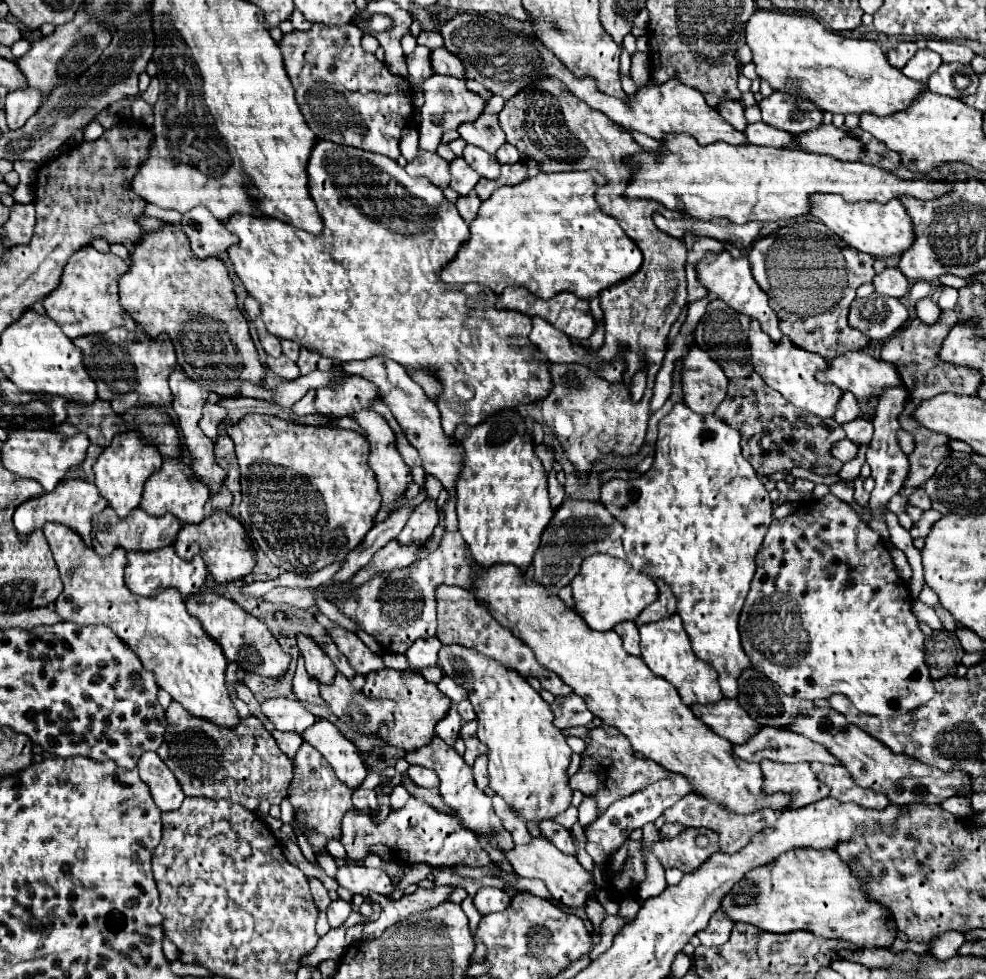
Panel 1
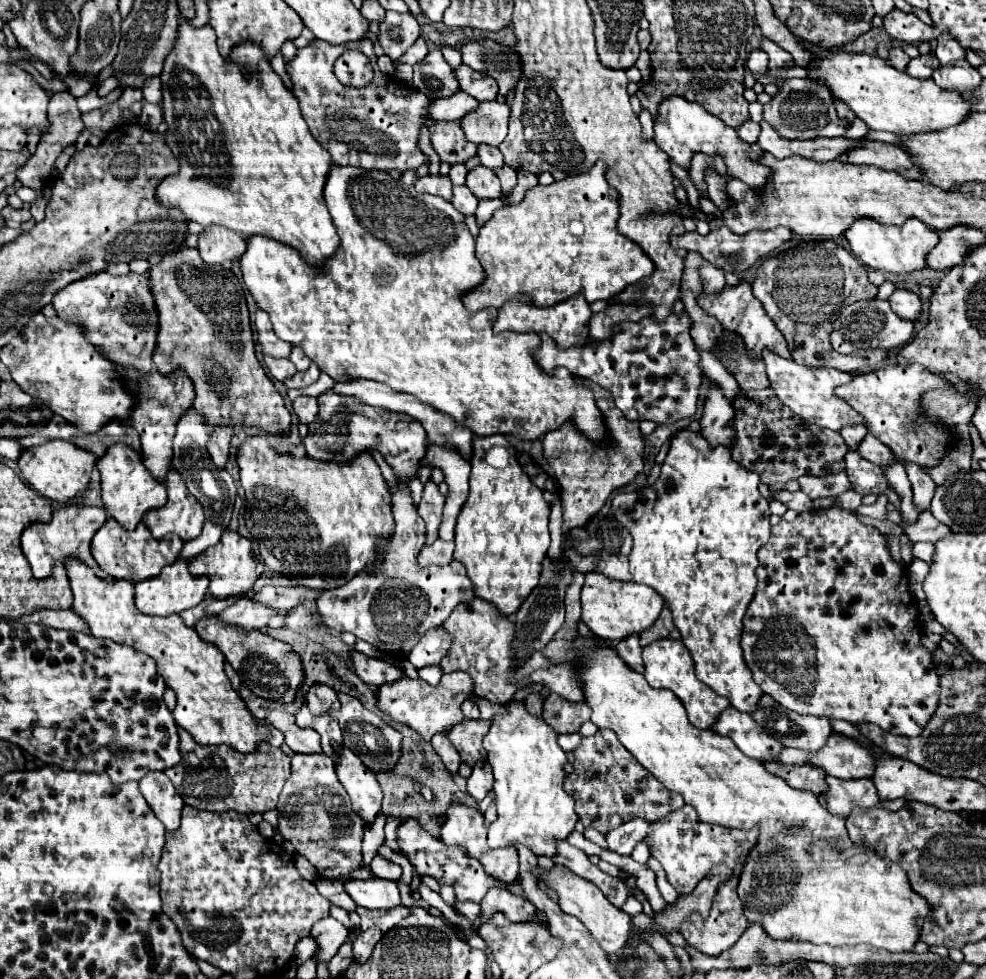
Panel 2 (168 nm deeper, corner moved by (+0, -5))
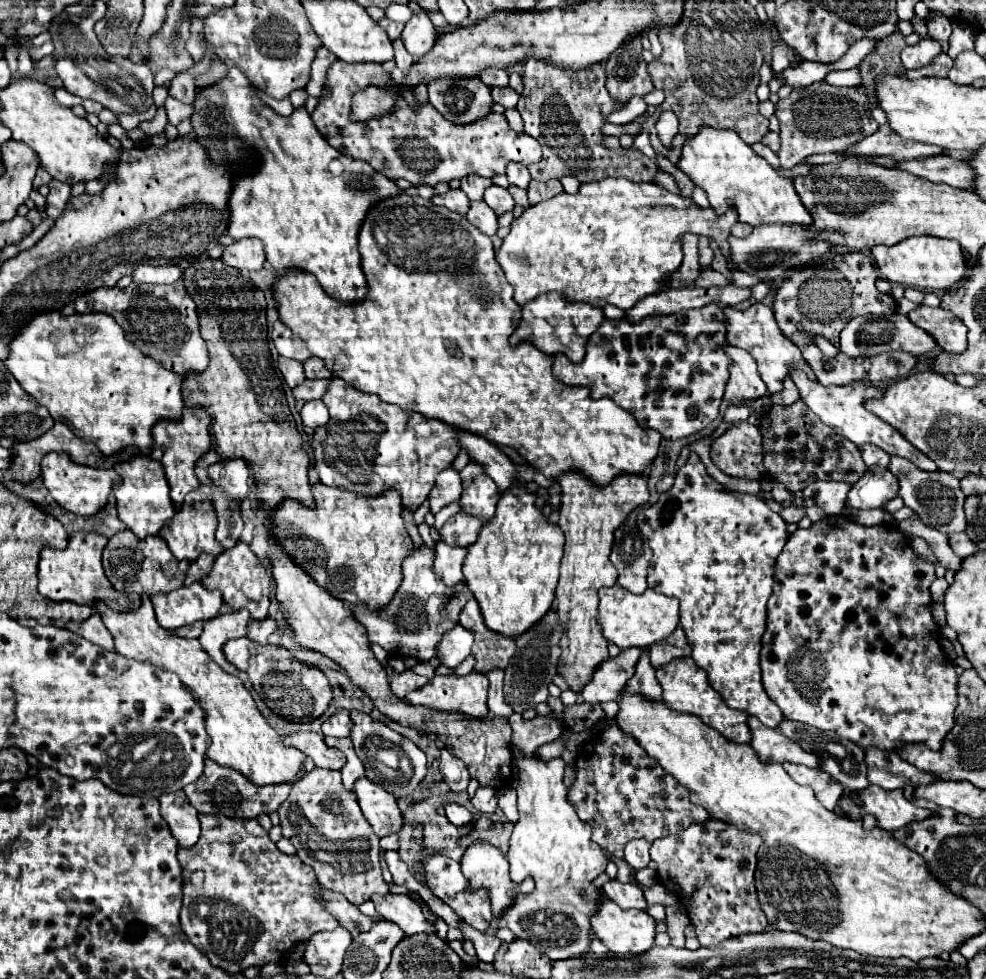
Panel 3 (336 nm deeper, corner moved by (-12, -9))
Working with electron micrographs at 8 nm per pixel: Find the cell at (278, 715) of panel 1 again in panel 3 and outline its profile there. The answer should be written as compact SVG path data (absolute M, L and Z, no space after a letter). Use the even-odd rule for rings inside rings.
M292 733L284 739L284 745L300 749L306 757L310 757L316 763L316 767L322 767L322 769L340 771L346 763L346 757L342 755L342 751L328 747L320 733Z

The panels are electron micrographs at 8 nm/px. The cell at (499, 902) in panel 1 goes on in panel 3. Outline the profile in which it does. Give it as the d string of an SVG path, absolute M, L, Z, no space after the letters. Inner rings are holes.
M514 753L514 769L518 779L514 779L514 789L518 793L518 811L520 819L514 825L514 833L510 839L508 849L508 863L510 863L510 879L514 883L522 883L526 877L532 877L536 883L536 889L530 895L522 895L506 915L502 915L502 927L508 927L518 939L530 941L540 953L544 953L550 959L570 959L578 957L582 953L588 953L590 941L592 941L592 925L590 917L598 911L600 897L604 895L602 889L598 889L592 881L606 871L608 859L604 851L590 841L590 827L582 823L566 801L566 787L562 783L564 767L566 763L562 759L552 759L548 763L540 761L536 755L524 757L520 753Z

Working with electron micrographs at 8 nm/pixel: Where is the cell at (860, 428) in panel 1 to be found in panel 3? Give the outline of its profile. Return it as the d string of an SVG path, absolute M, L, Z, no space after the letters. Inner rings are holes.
M892 457L888 469L898 477L898 483L900 483L898 495L904 499L904 505L910 507L920 517L922 523L946 535L966 531L968 527L966 515L964 515L966 495L960 491L960 481L954 475L944 473L944 471L932 471L932 473L920 471L918 467L914 467L910 461L902 457Z

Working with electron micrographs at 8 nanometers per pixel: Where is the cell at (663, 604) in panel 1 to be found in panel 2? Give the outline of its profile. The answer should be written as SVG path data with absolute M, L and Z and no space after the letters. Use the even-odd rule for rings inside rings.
M664 605L660 617L654 621L652 627L648 627L646 631L640 633L640 645L650 645L652 641L656 639L662 639L662 637L668 637L668 639L680 639L680 631L676 629L674 621L672 621L672 613L668 609L668 605Z

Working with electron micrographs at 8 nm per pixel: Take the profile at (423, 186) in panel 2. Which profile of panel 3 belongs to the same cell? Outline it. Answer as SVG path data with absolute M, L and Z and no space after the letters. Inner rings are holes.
M450 189L444 195L436 195L436 197L432 197L432 203L446 207L446 209L460 213L460 215L466 215L468 207L470 207L470 201L466 199L466 195L462 195L462 189Z

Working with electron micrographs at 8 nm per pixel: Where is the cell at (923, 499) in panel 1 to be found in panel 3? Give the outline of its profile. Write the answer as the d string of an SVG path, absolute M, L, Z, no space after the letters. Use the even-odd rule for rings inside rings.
M792 371L790 377L796 383L796 387L800 389L802 401L822 419L822 423L826 423L828 427L832 427L834 433L846 437L848 441L852 441L858 447L862 447L866 443L868 445L876 445L882 451L886 451L888 455L896 455L896 457L904 457L904 459L912 461L918 469L924 469L924 471L936 471L938 469L938 467L934 467L932 459L928 459L922 451L918 451L914 445L910 445L892 425L888 425L886 421L878 419L874 413L870 413L864 407L864 401L874 399L874 397L882 397L884 389L880 391L876 387L866 387L862 383L850 383L846 387L824 387L818 381L808 379L808 375L800 373L800 371Z

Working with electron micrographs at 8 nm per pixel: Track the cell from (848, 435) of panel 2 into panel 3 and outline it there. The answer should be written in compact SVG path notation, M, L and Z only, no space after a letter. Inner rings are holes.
M866 445L866 447L860 447L860 451L862 451L862 459L864 459L866 467L874 467L874 465L888 467L888 463L890 463L890 455L880 451L880 447Z

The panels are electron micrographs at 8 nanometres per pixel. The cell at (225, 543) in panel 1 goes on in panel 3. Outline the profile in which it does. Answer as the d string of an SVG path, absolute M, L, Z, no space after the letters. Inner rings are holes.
M236 543L232 549L226 549L222 555L216 557L214 567L210 571L210 575L206 579L202 579L202 585L210 591L218 589L224 595L224 603L234 609L248 609L252 619L266 619L268 615L268 593L270 593L270 577L268 577L268 569L260 563L260 559L250 551L248 545L244 543Z

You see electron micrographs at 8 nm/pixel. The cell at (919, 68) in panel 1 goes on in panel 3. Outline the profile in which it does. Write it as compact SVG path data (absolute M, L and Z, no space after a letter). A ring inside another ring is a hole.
M940 53L932 63L928 63L926 67L920 69L912 69L906 71L908 79L918 79L918 77L946 77L948 71L952 67L952 59L946 53Z

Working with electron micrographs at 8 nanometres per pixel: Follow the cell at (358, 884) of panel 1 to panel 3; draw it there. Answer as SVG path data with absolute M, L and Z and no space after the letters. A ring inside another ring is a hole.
M374 895L372 901L376 905L378 915L390 923L396 923L406 933L406 937L418 933L436 933L436 927L424 917L420 905L412 901L408 895Z

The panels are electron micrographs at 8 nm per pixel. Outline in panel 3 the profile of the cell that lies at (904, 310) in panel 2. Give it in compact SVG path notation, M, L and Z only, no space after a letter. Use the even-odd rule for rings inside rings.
M920 305L916 311L912 311L908 315L908 319L924 329L928 335L932 335L936 339L936 343L940 345L940 349L944 349L946 353L958 355L964 353L968 347L966 341L966 325L950 311L946 309L934 309L934 307L926 307Z

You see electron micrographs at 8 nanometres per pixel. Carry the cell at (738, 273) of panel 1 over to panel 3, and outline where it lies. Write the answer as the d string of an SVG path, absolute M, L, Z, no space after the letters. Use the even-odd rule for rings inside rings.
M754 303L752 307L748 307L746 311L738 311L738 309L724 309L726 317L728 317L728 343L740 349L746 349L758 363L758 373L762 377L762 381L768 387L768 393L780 393L784 389L784 379L790 375L790 371L804 371L808 377L814 377L814 371L810 369L810 365L804 361L802 351L788 339L782 335L782 331L778 329L778 323L774 319L774 313L770 307L766 307L764 303Z

